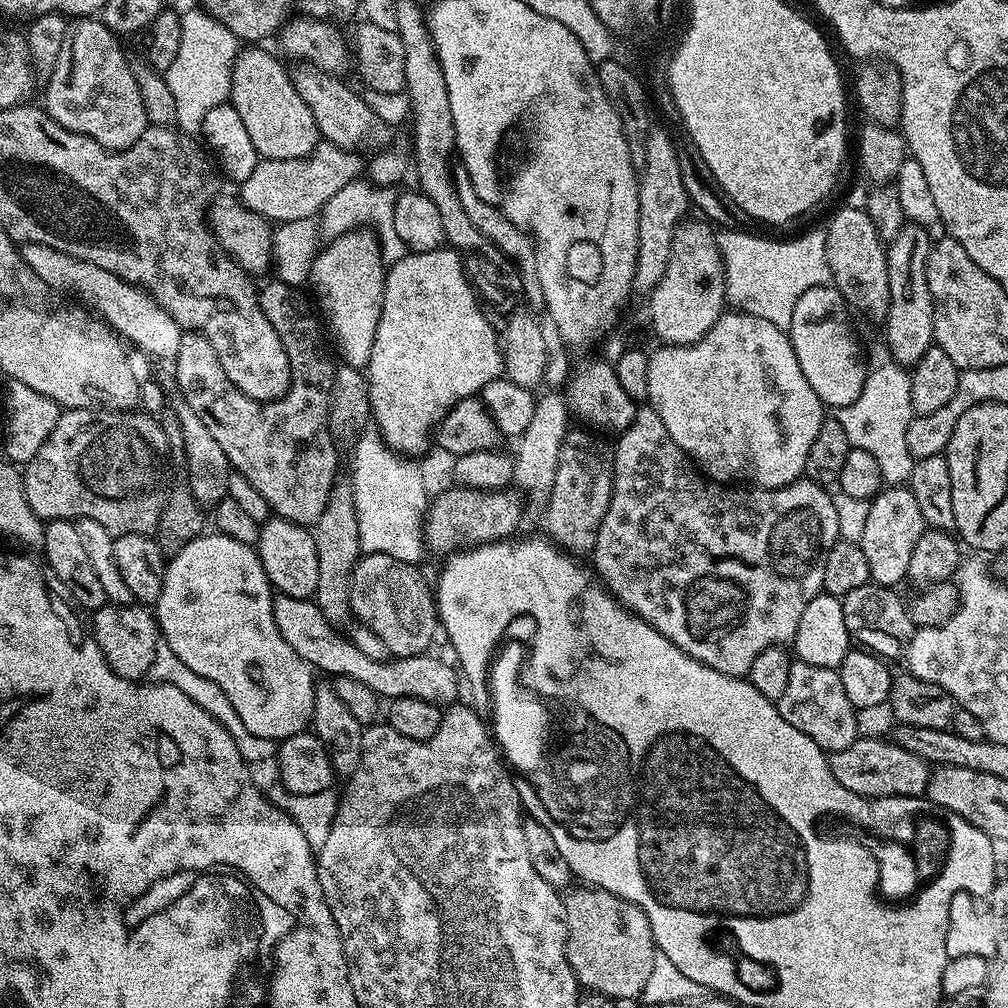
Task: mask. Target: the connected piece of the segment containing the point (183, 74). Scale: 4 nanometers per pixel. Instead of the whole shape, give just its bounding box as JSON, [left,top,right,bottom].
[166,6,242,134]

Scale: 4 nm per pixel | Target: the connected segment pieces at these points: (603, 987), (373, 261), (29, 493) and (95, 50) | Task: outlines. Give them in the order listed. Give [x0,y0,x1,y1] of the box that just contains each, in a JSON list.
[[563,887,658,1002],[310,226,386,370],[22,408,168,537],[42,16,149,152]]

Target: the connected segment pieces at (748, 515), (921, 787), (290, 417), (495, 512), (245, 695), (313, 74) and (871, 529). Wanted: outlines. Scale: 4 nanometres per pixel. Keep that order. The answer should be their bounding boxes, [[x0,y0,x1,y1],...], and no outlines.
[[590,406,840,677],[828,736,930,796],[175,278,340,526],[423,486,526,554],[154,530,318,742],[290,62,393,150],[859,488,926,586]]

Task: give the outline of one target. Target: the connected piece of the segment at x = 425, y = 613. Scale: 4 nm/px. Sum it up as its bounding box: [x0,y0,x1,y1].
[348,553,438,657]

